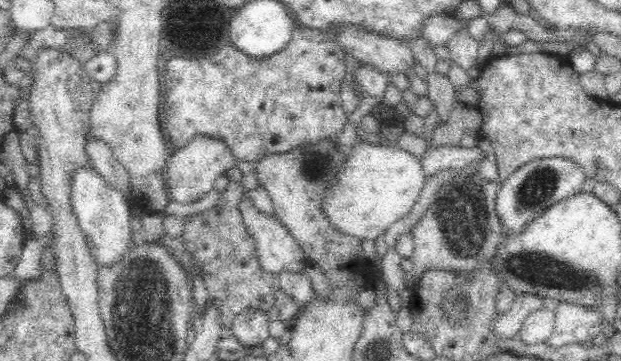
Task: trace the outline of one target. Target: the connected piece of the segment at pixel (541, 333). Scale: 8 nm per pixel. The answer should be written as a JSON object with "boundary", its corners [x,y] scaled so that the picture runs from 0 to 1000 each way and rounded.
{"boundary":[[[881,842],[866,856],[860,856],[857,867],[847,873],[847,884],[841,889],[834,922],[837,939],[850,956],[860,950],[876,950],[886,928],[894,903],[894,859],[892,850]]]}

